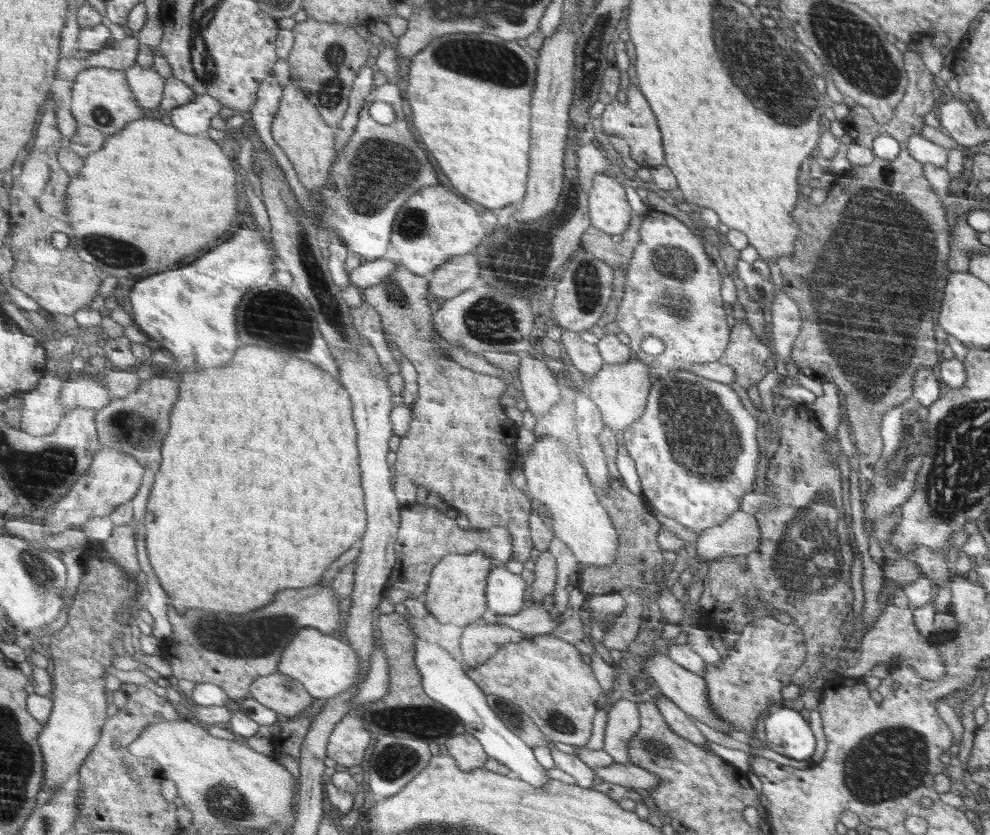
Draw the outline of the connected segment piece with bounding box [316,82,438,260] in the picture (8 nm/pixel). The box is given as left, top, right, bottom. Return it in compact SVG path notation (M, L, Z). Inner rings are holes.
M387 82L370 91L358 112L353 133L336 157L329 182L321 188L321 204L316 204L316 208L324 212L319 218L320 222L327 230L335 232L348 250L358 252L366 260L380 258L388 248L392 222L400 206L412 198L417 190L438 184L438 174L426 160L424 152L416 146L408 130L408 120L402 112L400 88L396 84ZM376 100L392 104L397 114L394 122L378 124L368 116L368 106Z

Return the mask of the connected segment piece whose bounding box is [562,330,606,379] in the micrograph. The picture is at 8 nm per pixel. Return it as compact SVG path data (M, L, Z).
M565 331L562 333L562 350L570 358L570 362L580 373L591 378L593 374L598 373L605 360L602 359L601 352L597 350L596 345L584 342L578 333Z

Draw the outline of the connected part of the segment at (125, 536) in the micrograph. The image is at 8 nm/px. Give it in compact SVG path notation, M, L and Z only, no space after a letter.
M132 524L116 526L112 538L104 542L104 547L129 576L136 578L140 574L138 542Z

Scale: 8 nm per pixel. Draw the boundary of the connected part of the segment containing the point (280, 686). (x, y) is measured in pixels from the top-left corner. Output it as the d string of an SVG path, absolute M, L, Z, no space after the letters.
M281 672L258 677L252 682L248 696L287 718L308 709L314 701L298 679Z

